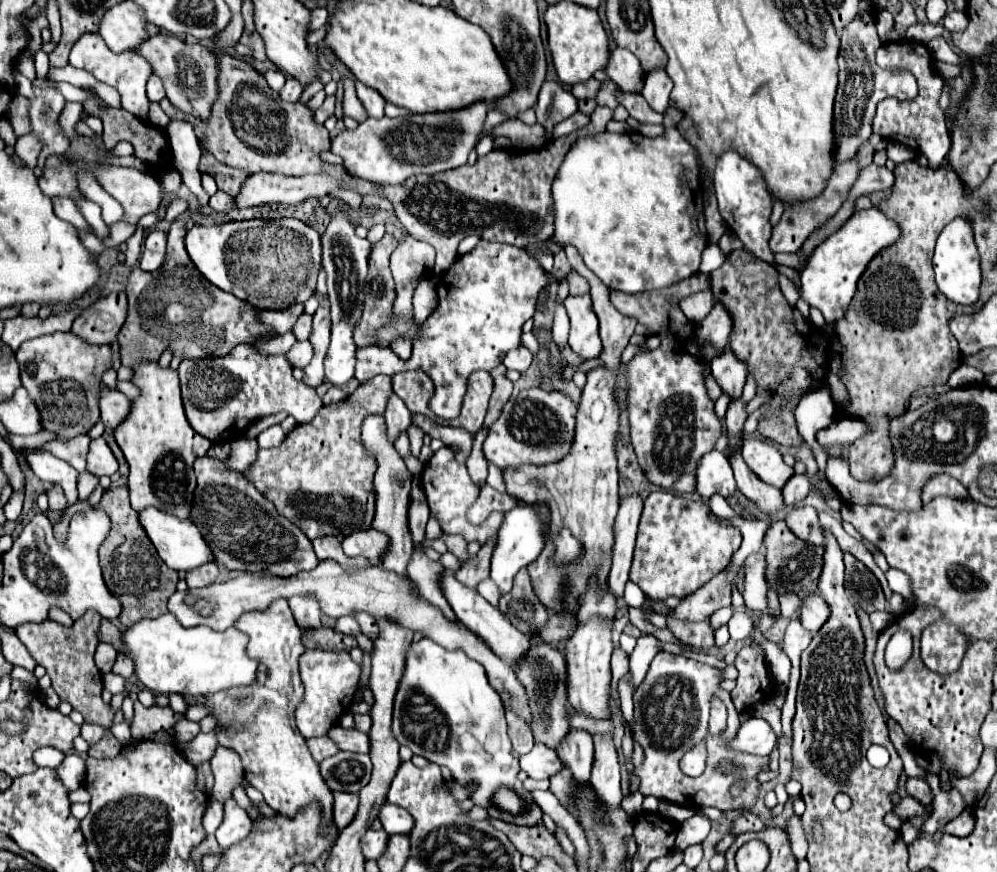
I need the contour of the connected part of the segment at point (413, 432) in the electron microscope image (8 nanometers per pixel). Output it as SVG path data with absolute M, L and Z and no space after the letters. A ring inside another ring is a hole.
M410 425L408 427L408 437L410 437L410 453L414 457L418 457L420 455L420 449L422 449L422 437L424 437L424 433L418 427Z

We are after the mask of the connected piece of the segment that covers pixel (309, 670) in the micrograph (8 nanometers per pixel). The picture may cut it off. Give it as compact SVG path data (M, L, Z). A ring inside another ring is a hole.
M306 649L300 655L300 677L306 689L304 703L296 709L296 727L304 739L310 737L322 737L328 733L332 725L336 725L340 713L348 709L348 701L352 703L358 677L360 677L360 665L352 661L350 653L346 651L310 651Z

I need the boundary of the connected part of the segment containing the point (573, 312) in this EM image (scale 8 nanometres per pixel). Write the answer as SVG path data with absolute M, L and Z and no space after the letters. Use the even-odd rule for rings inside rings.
M568 295L564 299L564 307L570 317L570 337L568 343L582 359L594 359L602 351L600 335L598 335L598 319L592 311L590 295Z

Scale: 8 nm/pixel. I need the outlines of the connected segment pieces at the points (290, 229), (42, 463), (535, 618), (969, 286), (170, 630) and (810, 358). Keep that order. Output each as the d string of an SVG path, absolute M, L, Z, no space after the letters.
M260 219L228 221L218 225L194 225L186 233L186 251L194 267L216 287L236 295L258 309L286 309L292 303L304 303L312 297L320 269L320 235L298 219L276 219L264 223Z
M32 449L26 455L26 461L40 481L62 485L70 505L78 501L78 493L76 493L78 471L74 467L70 467L66 461L54 457L50 451L44 451L44 449Z
M528 569L518 571L512 591L500 597L498 609L510 619L510 623L514 623L514 627L518 627L518 631L526 635L540 629L548 619L546 607L542 607L542 601L532 591Z
M954 219L944 227L944 231L938 237L936 253L934 253L934 271L936 271L936 283L940 291L954 303L972 305L978 301L978 287L980 287L980 263L978 263L978 251L972 237L972 227L966 219Z
M172 613L156 619L142 619L122 633L124 655L134 661L134 673L138 681L156 695L190 695L204 697L228 687L248 685L256 677L258 663L246 653L246 635L230 627L226 631L214 631L198 625L186 629Z
M744 249L732 251L724 265L712 271L712 291L716 303L722 303L732 317L732 333L728 345L742 361L748 363L748 369L758 383L758 391L768 389L770 395L794 397L794 403L790 403L786 411L770 413L760 419L760 435L782 445L800 445L802 437L796 431L792 409L806 391L818 389L824 381L828 341L810 321L806 321L804 339L804 317L784 299L778 285L778 271L770 263L760 261Z

